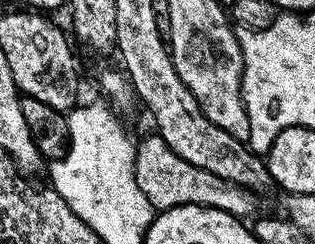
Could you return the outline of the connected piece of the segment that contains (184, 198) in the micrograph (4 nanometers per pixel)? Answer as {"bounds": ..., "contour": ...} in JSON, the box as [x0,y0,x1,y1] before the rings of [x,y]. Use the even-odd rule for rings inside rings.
{"bounds":[135,136,256,219],"contour":[[[151,136],[135,148],[135,175],[137,188],[145,192],[145,200],[156,211],[177,208],[178,206],[208,206],[214,210],[224,210],[234,214],[236,218],[246,219],[246,214],[255,210],[256,195],[244,186],[221,180],[221,176],[213,176],[205,168],[197,168],[197,164],[189,164],[189,160],[181,160],[177,152],[165,144],[158,136]]]}

